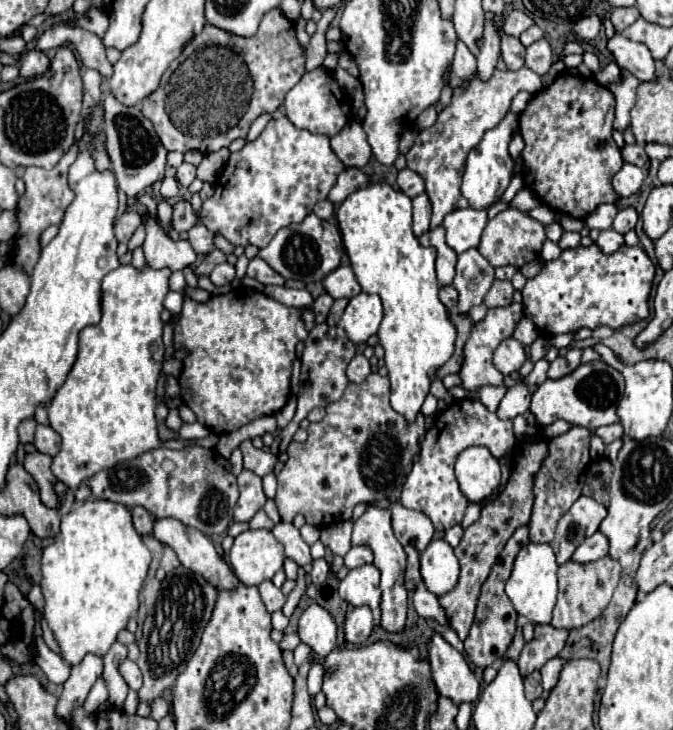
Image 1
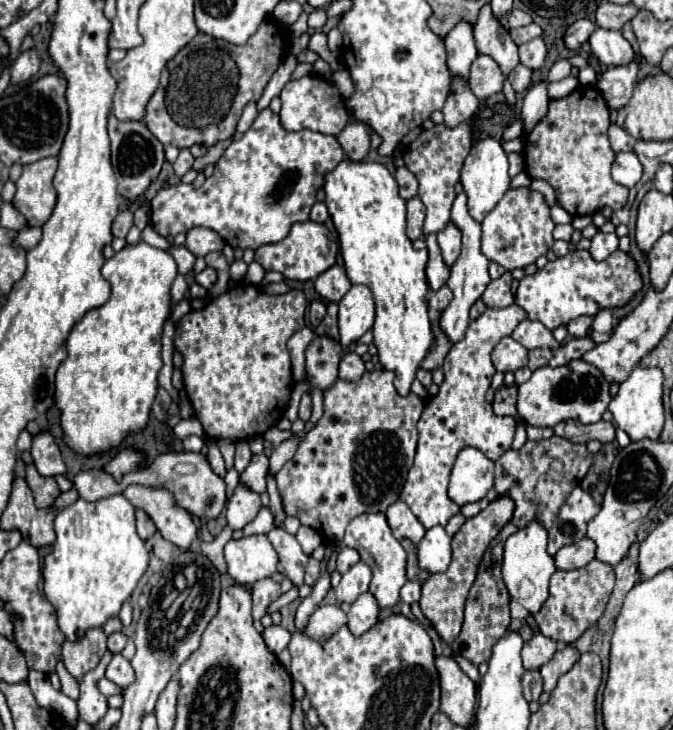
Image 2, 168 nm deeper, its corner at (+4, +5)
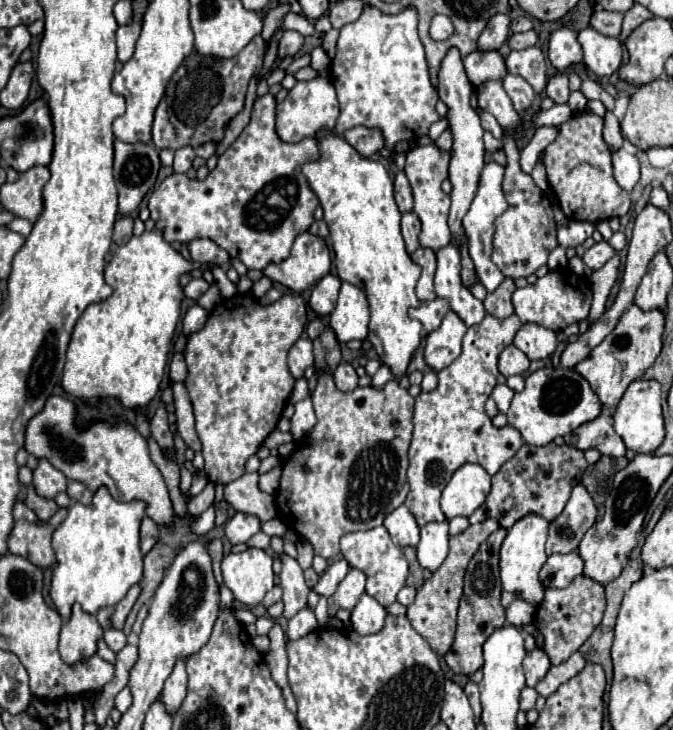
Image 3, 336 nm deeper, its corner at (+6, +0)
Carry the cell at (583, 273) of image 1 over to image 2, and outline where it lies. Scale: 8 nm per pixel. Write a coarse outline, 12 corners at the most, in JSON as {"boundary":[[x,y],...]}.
{"boundary":[[576,249],[518,285],[516,305],[554,331],[624,307],[642,275],[616,249]]}

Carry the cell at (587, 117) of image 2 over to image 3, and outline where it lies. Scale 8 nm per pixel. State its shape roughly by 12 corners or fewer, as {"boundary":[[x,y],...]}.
{"boundary":[[574,114],[544,150],[568,220],[622,218],[604,120]]}

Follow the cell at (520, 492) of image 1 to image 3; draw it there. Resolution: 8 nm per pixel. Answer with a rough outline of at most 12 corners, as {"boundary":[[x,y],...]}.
{"boundary":[[488,518],[450,536],[450,552],[406,616],[444,656],[456,632],[464,572],[498,530]]}

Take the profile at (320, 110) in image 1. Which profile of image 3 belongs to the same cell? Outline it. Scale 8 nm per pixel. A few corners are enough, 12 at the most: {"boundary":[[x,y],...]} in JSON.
{"boundary":[[328,78],[298,82],[276,106],[276,134],[300,142],[334,132],[336,90]]}

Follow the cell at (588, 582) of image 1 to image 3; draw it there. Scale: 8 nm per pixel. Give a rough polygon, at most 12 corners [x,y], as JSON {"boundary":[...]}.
{"boundary":[[578,576],[548,588],[536,626],[552,666],[600,624],[604,586]]}

